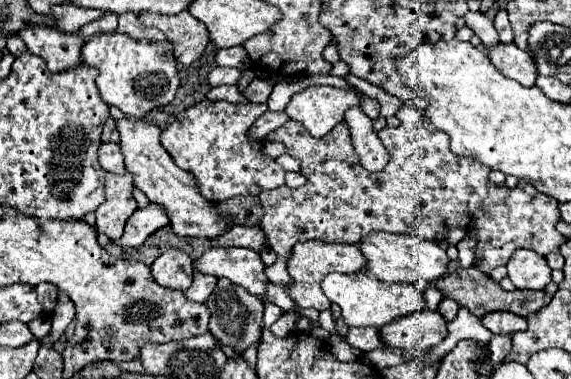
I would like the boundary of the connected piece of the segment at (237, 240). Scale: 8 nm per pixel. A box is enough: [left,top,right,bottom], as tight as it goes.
[213,226,265,252]

